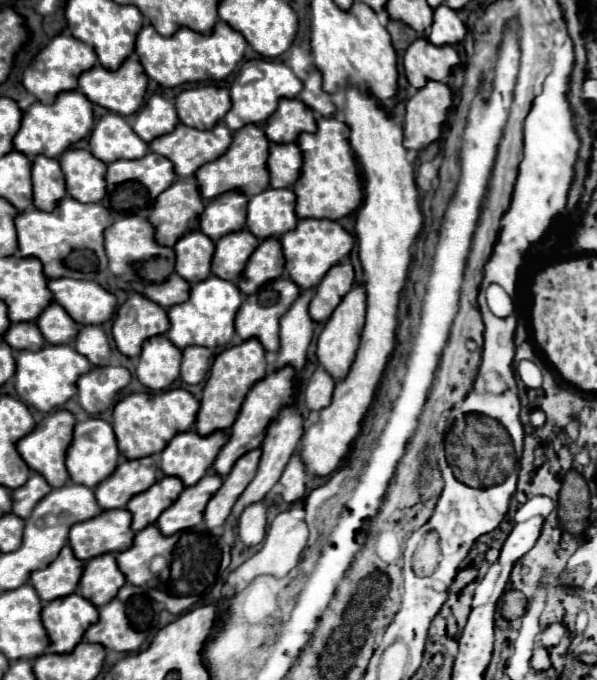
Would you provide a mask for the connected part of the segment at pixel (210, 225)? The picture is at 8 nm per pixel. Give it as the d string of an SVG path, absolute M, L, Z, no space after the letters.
M229 191L209 201L201 215L201 231L213 241L219 241L227 233L241 231L247 221L247 199L243 193Z

